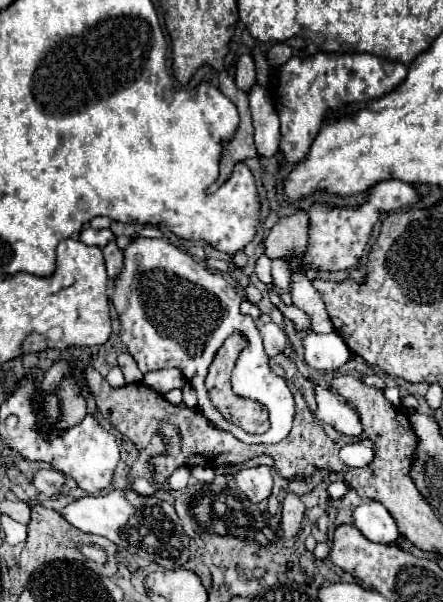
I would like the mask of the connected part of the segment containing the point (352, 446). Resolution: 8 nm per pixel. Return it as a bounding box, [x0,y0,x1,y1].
[339,439,375,469]

